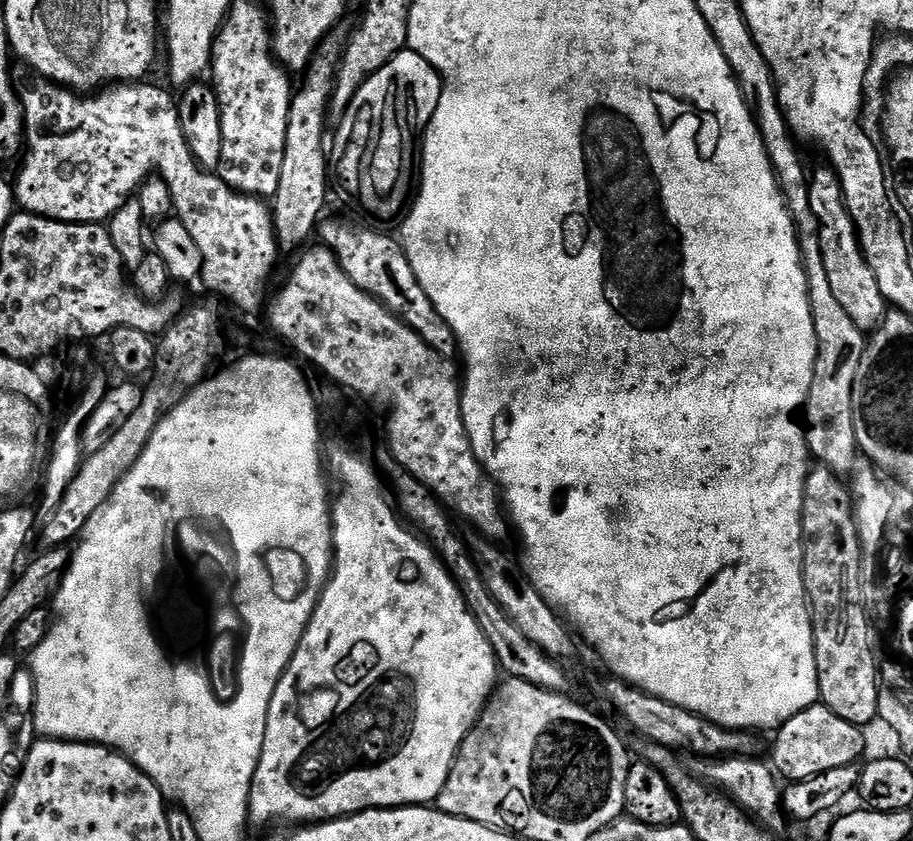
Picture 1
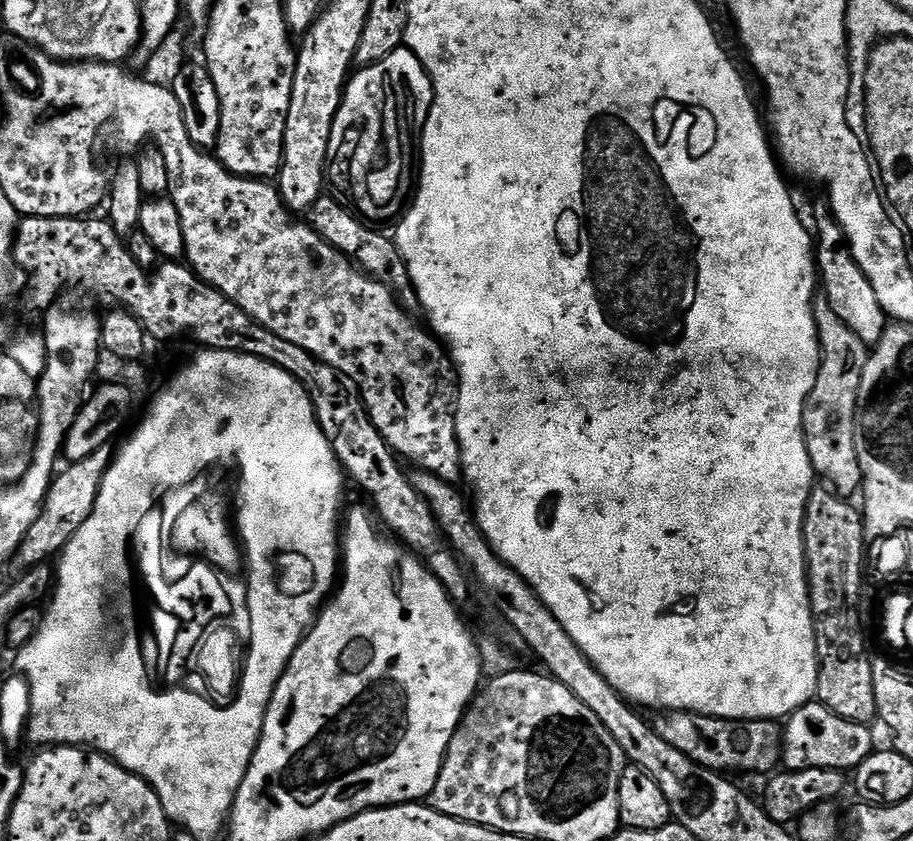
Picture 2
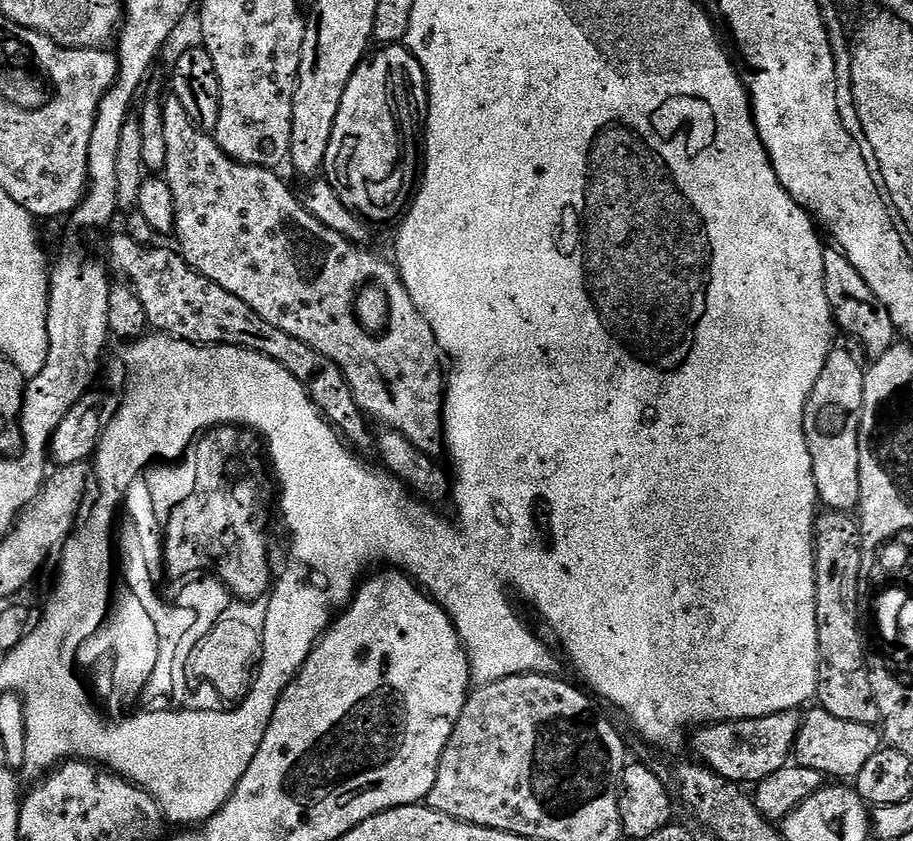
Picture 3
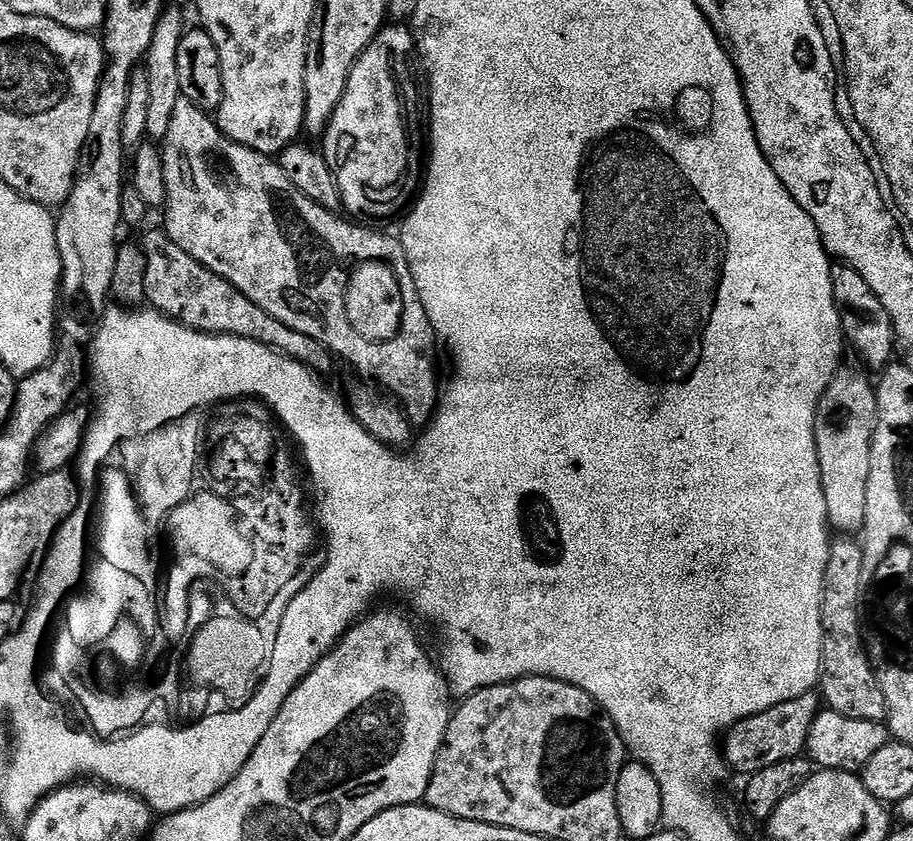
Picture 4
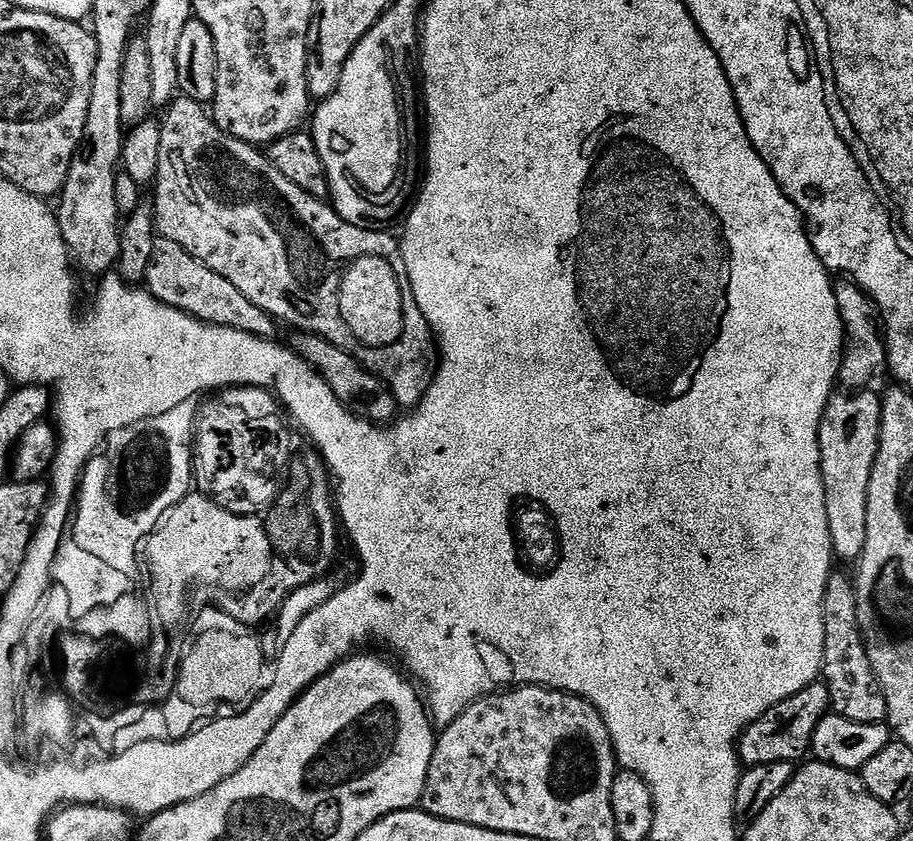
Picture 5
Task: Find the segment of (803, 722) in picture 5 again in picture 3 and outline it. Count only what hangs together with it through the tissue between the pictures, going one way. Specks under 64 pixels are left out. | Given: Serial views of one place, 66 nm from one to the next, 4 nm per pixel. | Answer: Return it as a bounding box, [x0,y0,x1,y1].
[690,708,801,786]

